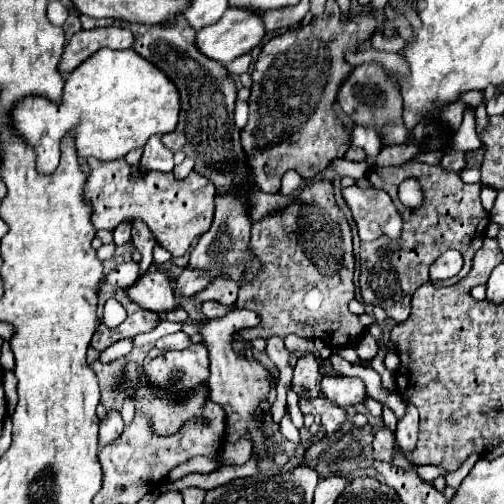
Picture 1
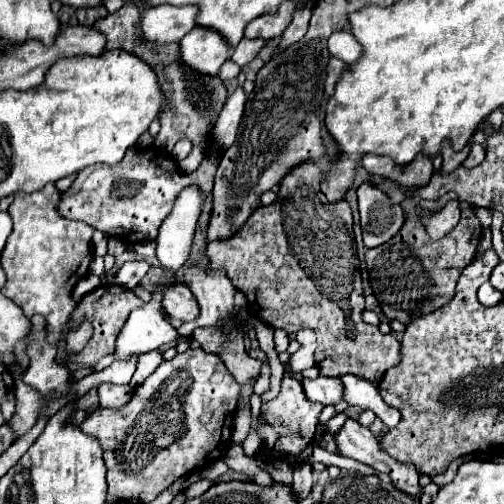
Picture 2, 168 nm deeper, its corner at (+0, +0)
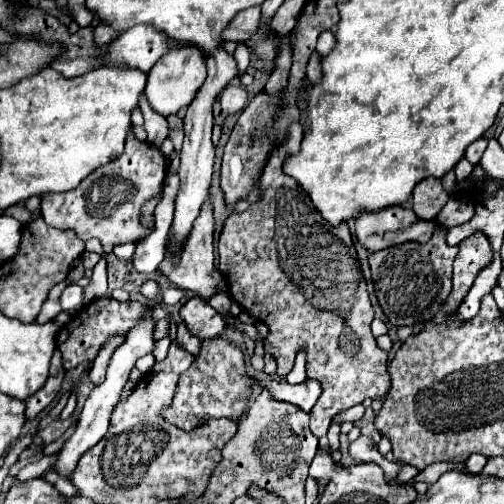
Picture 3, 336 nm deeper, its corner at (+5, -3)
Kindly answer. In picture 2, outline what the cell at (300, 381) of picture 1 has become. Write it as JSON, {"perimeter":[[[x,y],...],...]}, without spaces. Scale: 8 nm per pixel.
{"perimeter":[[[286,376],[282,380],[280,394],[264,404],[260,414],[260,436],[264,442],[264,456],[266,458],[280,458],[286,454],[294,454],[304,450],[314,442],[314,430],[318,424],[318,414],[324,406],[318,402],[310,402],[302,390],[302,382],[294,376]]]}

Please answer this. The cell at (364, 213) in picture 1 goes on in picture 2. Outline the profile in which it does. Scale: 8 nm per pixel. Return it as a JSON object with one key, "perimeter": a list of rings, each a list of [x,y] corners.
{"perimeter":[[[372,184],[358,186],[356,196],[366,248],[376,248],[388,242],[402,228],[404,210],[398,204],[392,204],[388,196]]]}

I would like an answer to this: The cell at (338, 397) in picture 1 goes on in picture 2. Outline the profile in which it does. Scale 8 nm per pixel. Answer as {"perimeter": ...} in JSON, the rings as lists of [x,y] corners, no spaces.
{"perimeter":[[[318,376],[316,380],[310,378],[302,378],[302,386],[304,392],[308,396],[308,400],[320,402],[324,406],[332,404],[340,404],[344,398],[344,384],[340,382],[340,378],[332,378],[332,376]]]}

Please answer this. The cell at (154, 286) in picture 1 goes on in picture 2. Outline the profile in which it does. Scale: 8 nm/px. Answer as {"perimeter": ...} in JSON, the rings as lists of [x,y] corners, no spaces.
{"perimeter":[[[170,284],[162,292],[162,308],[174,320],[194,320],[198,316],[198,302],[186,284]]]}

